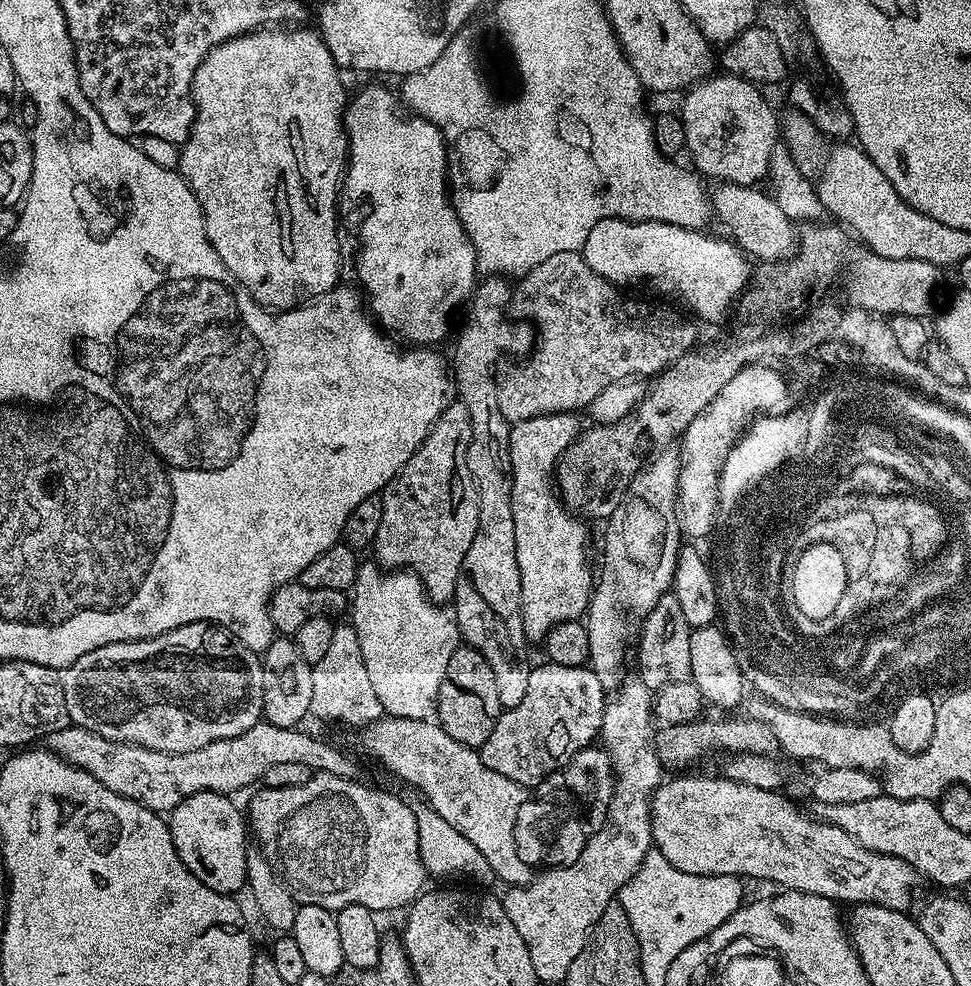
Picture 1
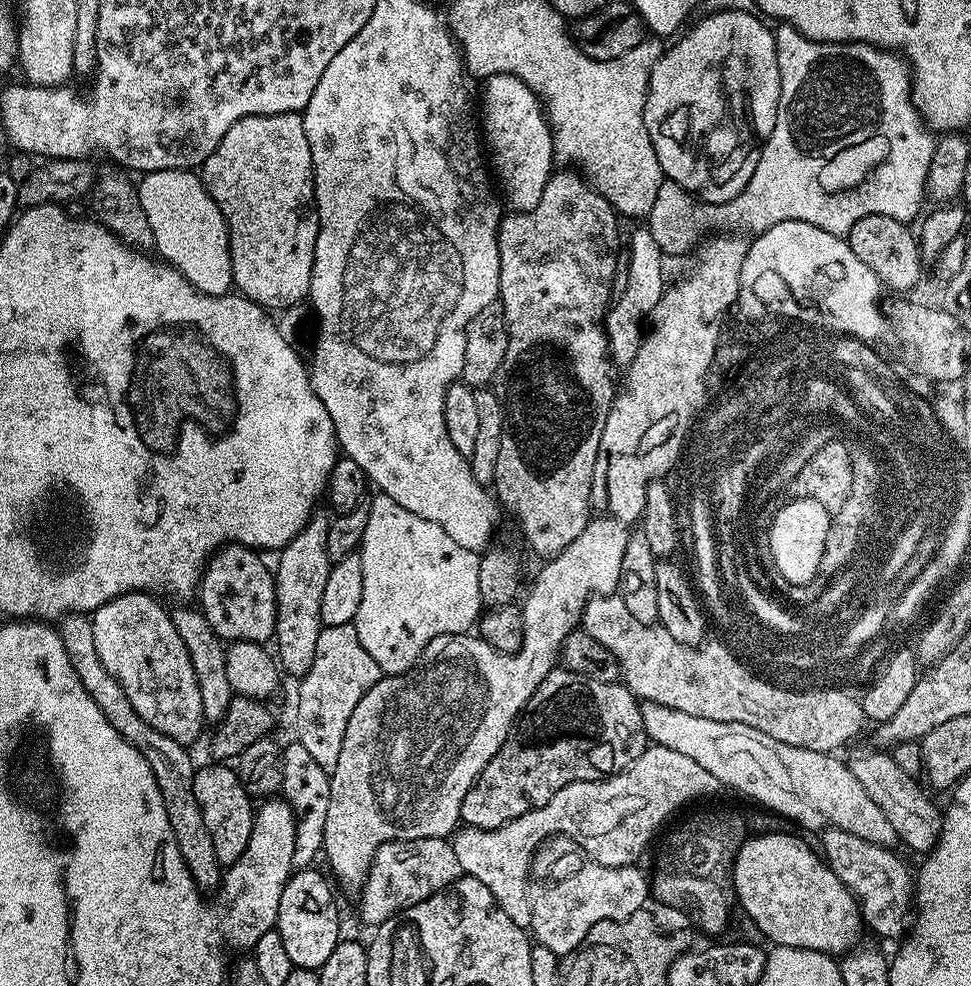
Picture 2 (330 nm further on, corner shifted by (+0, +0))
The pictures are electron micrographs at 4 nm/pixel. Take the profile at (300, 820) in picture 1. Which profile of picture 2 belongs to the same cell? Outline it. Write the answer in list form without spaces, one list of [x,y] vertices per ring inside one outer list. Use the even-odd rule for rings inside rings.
[[[418,838],[383,844],[373,856],[368,876],[358,892],[360,916],[371,926],[378,926],[410,906],[418,906],[418,902],[434,893],[451,889],[461,875],[458,854],[454,854],[447,839]]]

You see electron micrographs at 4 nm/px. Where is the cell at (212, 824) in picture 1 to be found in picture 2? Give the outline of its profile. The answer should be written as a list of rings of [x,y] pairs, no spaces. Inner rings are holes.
[[[224,762],[209,763],[205,768],[197,767],[194,774],[194,798],[198,798],[202,818],[206,818],[206,830],[210,830],[210,838],[214,842],[214,854],[218,854],[218,862],[222,866],[228,864],[236,866],[239,865],[242,854],[246,850],[246,842],[250,842],[254,800],[236,777],[235,767]]]

